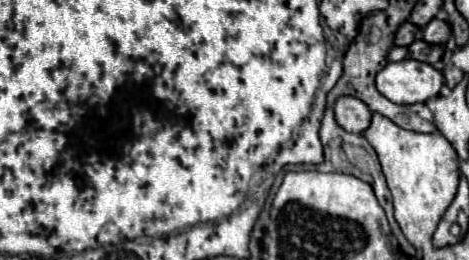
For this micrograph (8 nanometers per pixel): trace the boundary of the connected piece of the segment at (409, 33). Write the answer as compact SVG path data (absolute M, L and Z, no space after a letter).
M405 21L399 31L397 31L397 37L395 37L395 45L411 45L415 41L415 33L421 31L421 27L417 25L411 25L411 21Z

